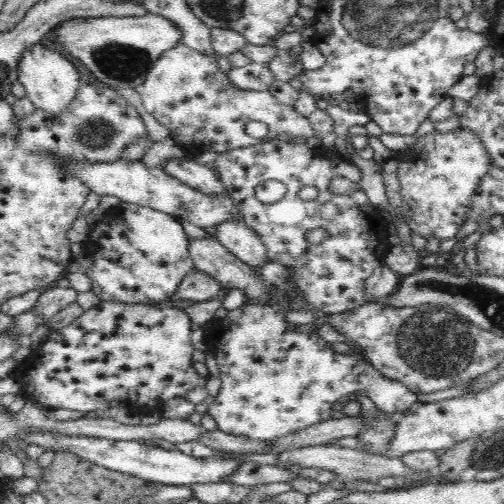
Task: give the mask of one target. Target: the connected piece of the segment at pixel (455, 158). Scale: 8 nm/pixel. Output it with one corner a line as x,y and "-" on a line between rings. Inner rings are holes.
458,127
446,133
433,131
416,138
412,148
394,154
394,160
398,162
398,179
400,181
400,194
408,206
408,212
404,215
404,221
414,233
427,238
430,235
441,240
454,238
458,230
466,221
469,211
469,200
477,193
480,179
490,170
492,161
488,157
481,140
471,130

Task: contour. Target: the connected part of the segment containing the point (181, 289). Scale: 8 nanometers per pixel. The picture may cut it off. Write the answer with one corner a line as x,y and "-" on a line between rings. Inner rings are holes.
195,268
182,279
171,299
206,302
218,296
220,289
221,286
215,278

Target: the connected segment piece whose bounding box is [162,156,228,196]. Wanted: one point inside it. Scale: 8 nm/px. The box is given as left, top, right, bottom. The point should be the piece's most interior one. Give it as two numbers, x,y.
203,178

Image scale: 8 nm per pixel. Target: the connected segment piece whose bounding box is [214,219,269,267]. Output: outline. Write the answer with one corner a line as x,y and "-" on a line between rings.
243,219
221,222
216,226
214,237
251,267
268,262
266,245

